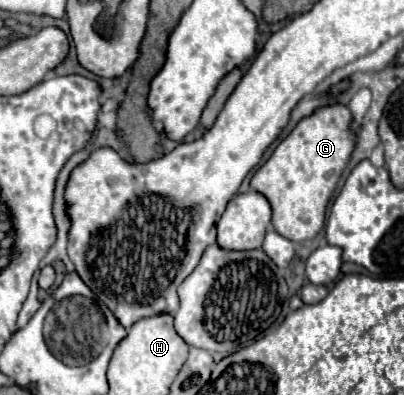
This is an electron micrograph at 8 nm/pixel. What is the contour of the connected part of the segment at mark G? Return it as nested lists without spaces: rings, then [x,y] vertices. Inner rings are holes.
[[[340,102],[316,108],[276,146],[274,154],[252,176],[250,186],[268,198],[274,212],[272,226],[278,234],[290,238],[292,242],[302,242],[320,232],[326,204],[350,160],[354,146],[356,132],[352,130],[352,112]]]

